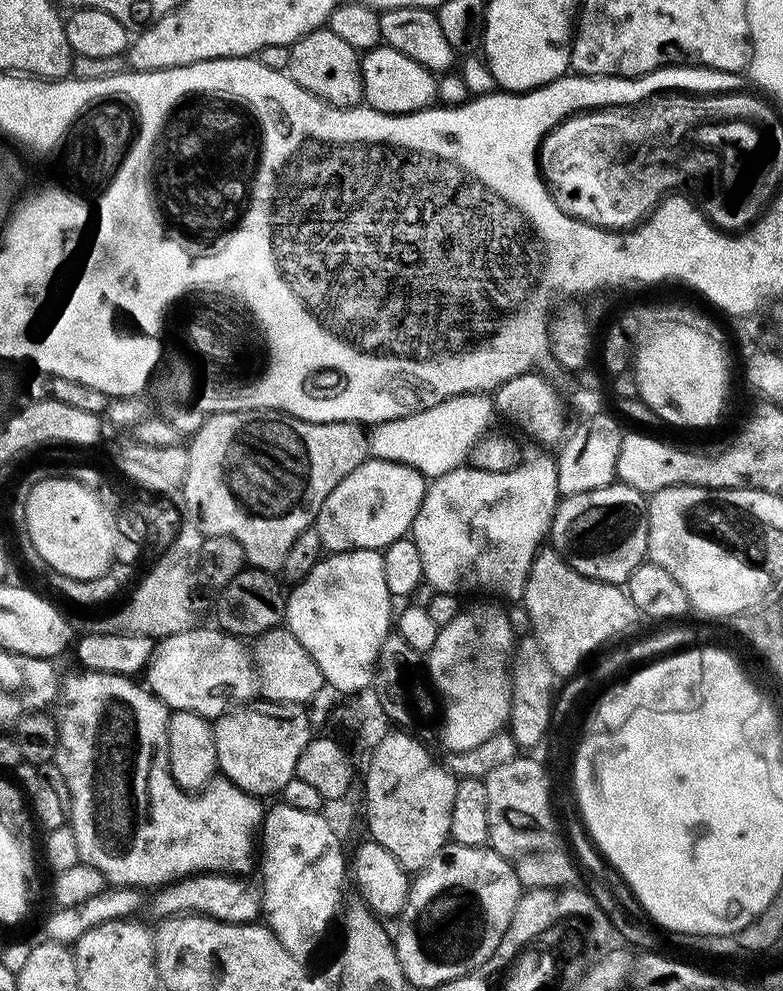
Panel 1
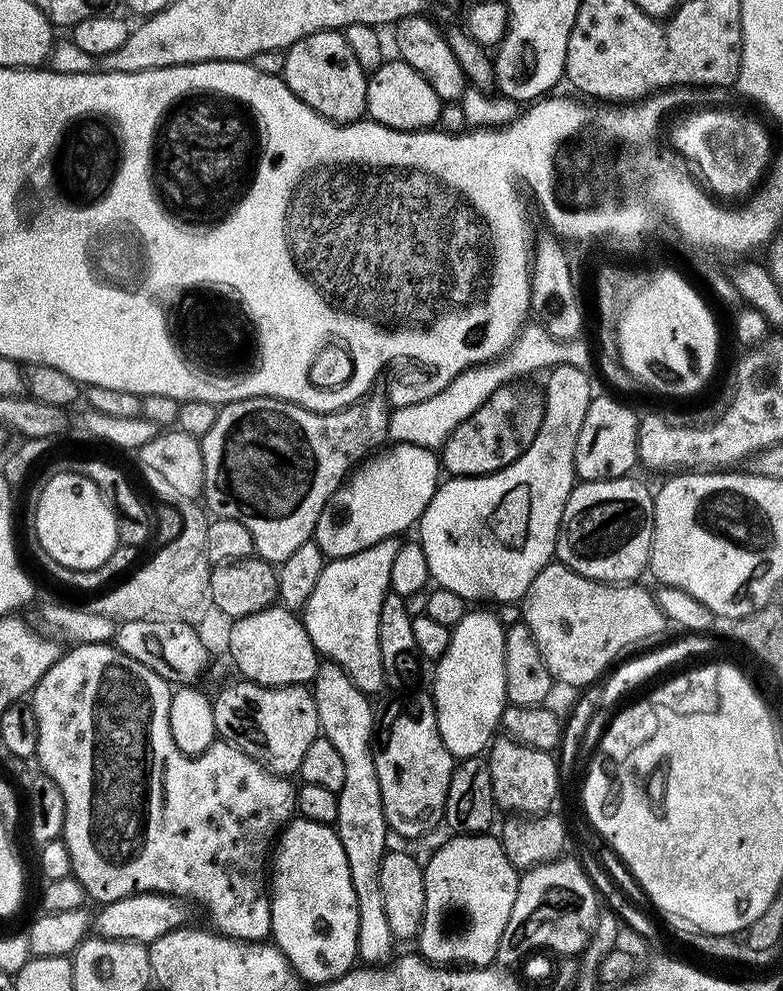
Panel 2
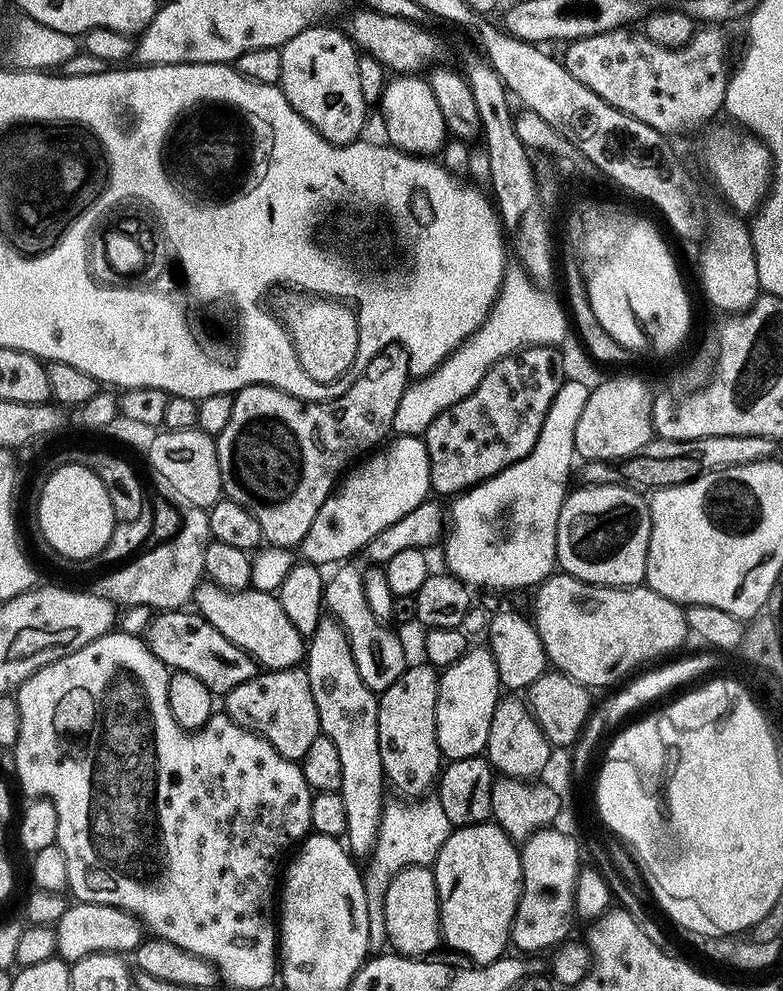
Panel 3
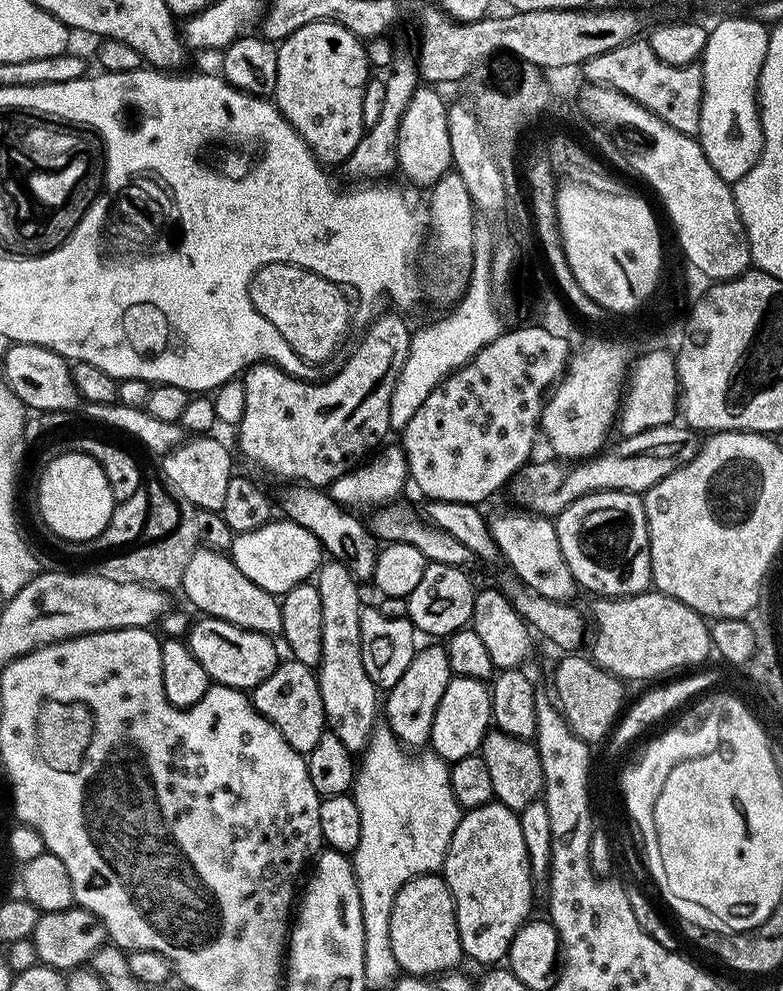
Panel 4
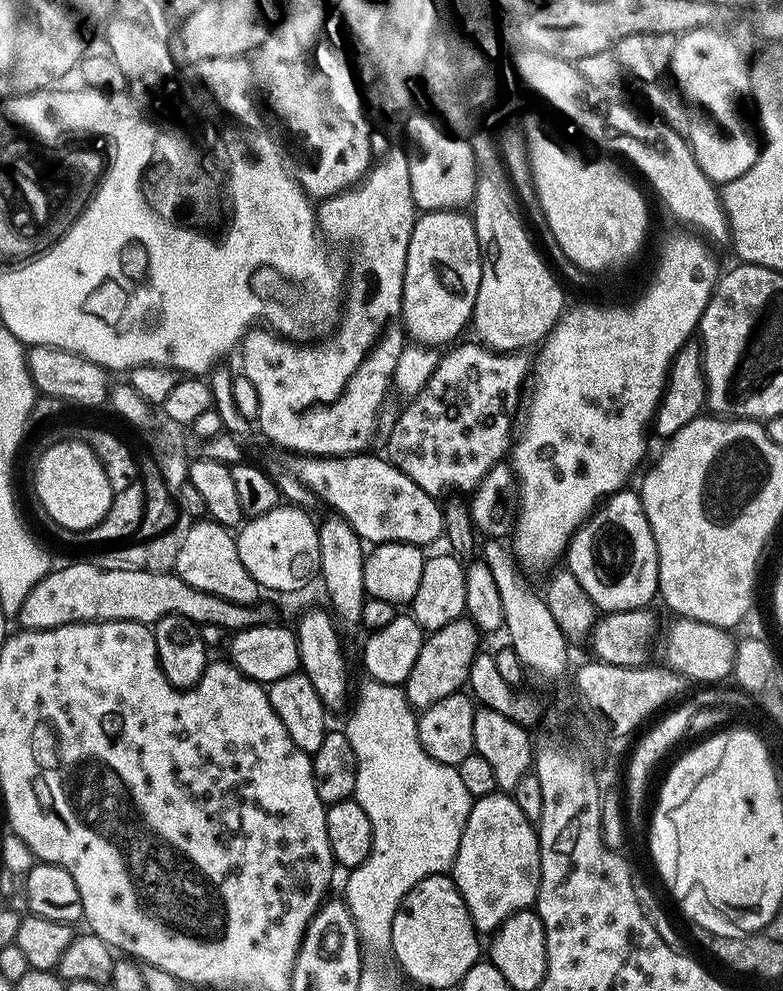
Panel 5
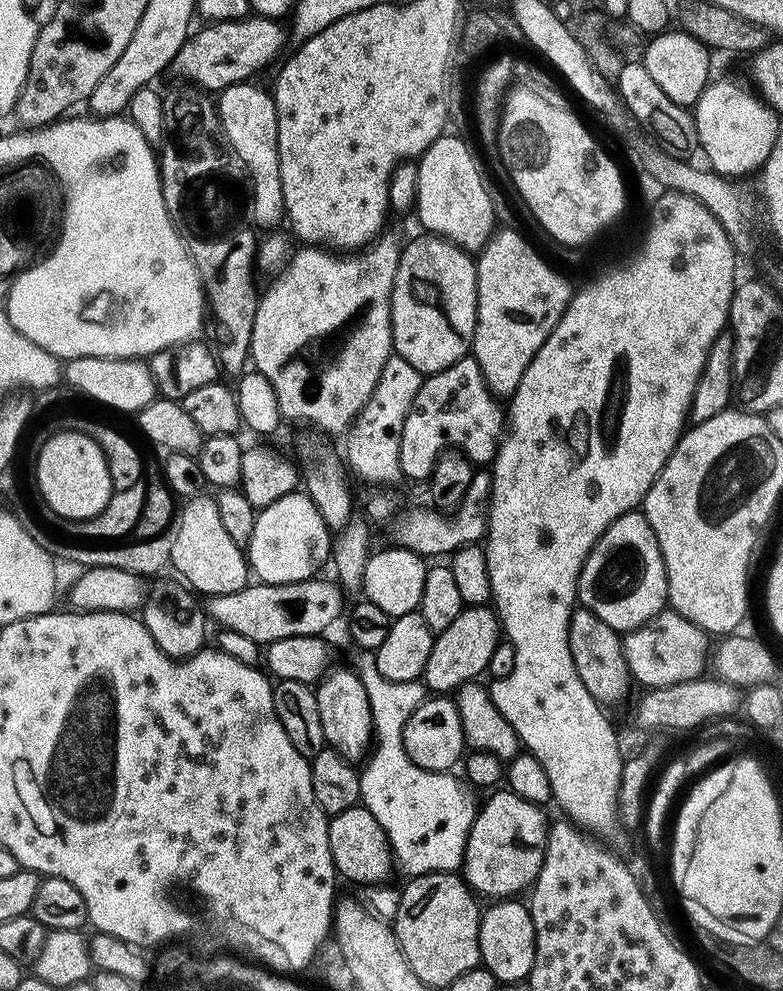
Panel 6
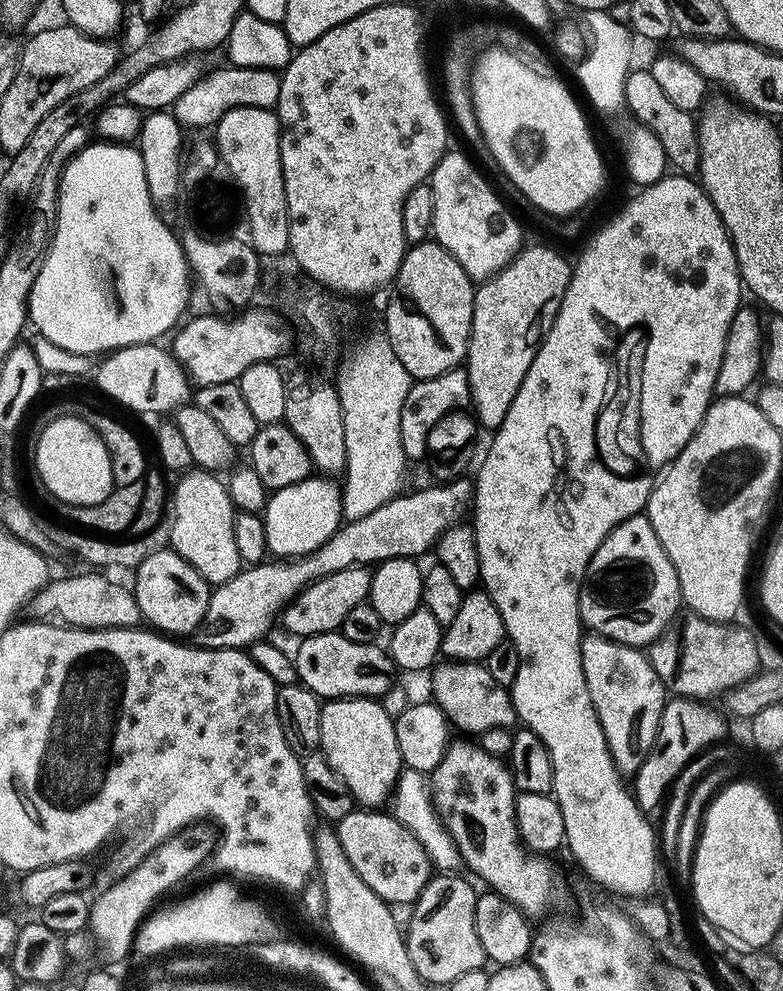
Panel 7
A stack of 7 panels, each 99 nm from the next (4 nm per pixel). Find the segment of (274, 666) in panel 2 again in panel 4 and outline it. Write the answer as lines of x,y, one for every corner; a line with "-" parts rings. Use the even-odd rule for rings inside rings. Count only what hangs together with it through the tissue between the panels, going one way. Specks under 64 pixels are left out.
207,546
197,547
190,562
186,562
180,588
185,598
204,616
213,616
270,637
275,637
282,630
282,614
277,597
250,582
250,578
238,570
231,555
216,552

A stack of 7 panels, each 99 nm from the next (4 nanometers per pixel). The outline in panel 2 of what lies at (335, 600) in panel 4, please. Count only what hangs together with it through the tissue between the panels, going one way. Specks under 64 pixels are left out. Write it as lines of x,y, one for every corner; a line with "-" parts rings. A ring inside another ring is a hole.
321,663
311,685
312,697
318,706
320,731
338,750
346,766
346,778
338,794
338,818
334,829
346,852
357,894
358,908
358,956
365,965
380,966
393,955
394,937
390,922
386,922
386,910
382,906
382,894
378,874
380,863
389,847
390,829
382,810
382,792
378,790
378,770
374,770
374,720
369,697
336,664

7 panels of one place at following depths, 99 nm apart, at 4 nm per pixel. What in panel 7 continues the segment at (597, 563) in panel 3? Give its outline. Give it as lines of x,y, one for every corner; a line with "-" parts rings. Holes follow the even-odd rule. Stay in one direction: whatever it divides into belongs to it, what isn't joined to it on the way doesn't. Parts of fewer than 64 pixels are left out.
644,514
623,520
604,539
602,546
598,546
594,558
590,558
588,569
584,572
580,586
580,619
583,627
597,636
604,636
619,644
629,644
631,648
643,649
664,635
671,625
668,623
677,619
676,611
679,608
682,608
682,601
678,574
662,542
658,542
658,534
654,534
654,526

